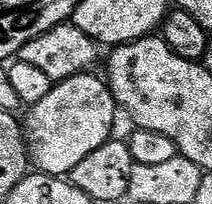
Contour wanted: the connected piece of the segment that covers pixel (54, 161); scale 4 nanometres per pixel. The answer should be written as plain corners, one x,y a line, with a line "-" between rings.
85,72
61,79
46,97
36,100
28,118
28,144
33,150
30,162
35,173
67,177
92,151
111,139
118,107
107,83
95,73

